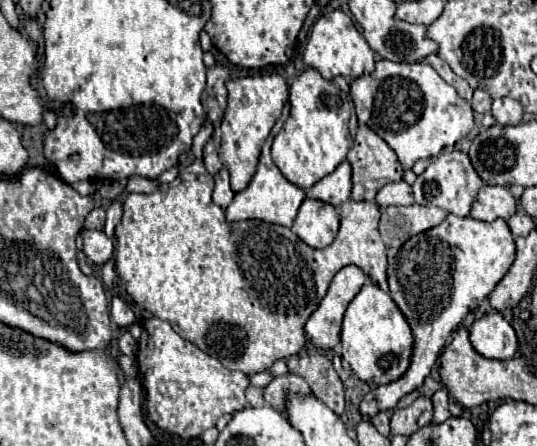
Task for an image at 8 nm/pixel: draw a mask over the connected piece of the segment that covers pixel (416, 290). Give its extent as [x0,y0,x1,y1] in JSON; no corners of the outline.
[360,214,514,420]

